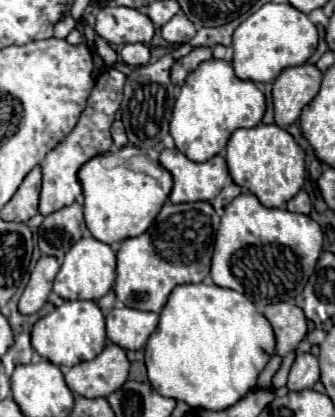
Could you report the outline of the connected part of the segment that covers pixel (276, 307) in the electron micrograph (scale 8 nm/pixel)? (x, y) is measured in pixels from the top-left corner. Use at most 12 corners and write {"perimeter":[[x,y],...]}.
{"perimeter":[[290,302],[264,308],[280,356],[308,332],[302,308]]}

